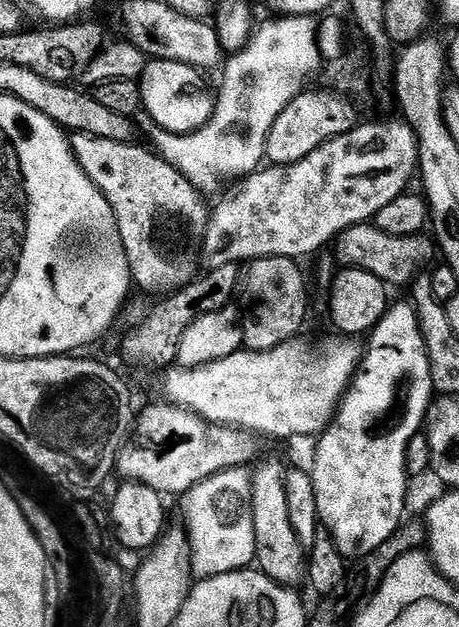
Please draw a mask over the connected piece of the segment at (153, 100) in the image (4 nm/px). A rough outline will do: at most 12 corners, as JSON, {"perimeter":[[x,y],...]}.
{"perimeter":[[174,58],[146,63],[149,121],[190,134],[213,116],[203,71]]}

